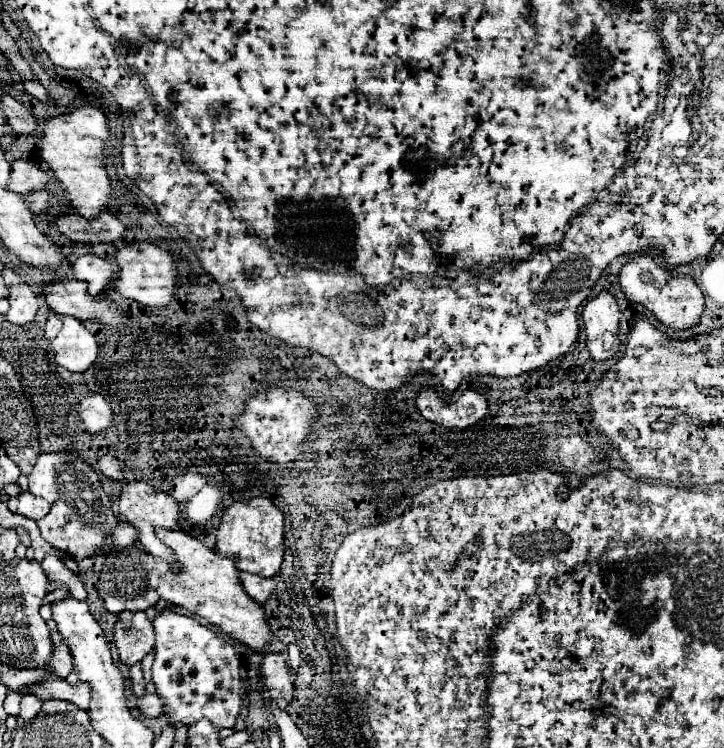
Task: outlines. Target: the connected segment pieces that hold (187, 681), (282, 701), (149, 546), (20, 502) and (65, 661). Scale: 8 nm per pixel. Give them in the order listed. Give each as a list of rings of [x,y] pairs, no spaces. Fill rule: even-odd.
[[[169,608],[153,616],[153,628],[157,636],[153,682],[165,700],[169,722],[191,726],[199,718],[209,718],[217,728],[233,728],[241,708],[241,658],[233,646],[211,628]]]
[[[265,654],[261,662],[261,674],[265,676],[263,686],[269,690],[271,698],[275,698],[277,706],[281,710],[287,708],[287,704],[293,700],[295,694],[295,674],[283,654]]]
[[[139,480],[139,482],[129,482],[123,490],[121,490],[121,496],[119,496],[119,512],[139,530],[139,542],[143,544],[143,548],[151,554],[151,556],[157,556],[157,558],[163,558],[167,562],[171,562],[171,570],[173,572],[179,572],[181,566],[179,562],[175,562],[175,554],[171,548],[165,546],[165,542],[161,542],[155,534],[155,528],[169,528],[169,530],[175,530],[179,528],[179,518],[181,518],[181,506],[179,502],[169,496],[167,492],[163,490],[155,490],[153,486],[149,486],[147,482]]]
[[[21,492],[21,496],[13,504],[13,510],[17,514],[21,514],[21,516],[31,518],[31,520],[39,520],[39,518],[43,518],[47,514],[49,504],[43,498],[33,496],[31,492]]]
[[[63,642],[53,646],[53,658],[51,658],[49,668],[51,668],[59,678],[67,678],[67,674],[73,670],[73,664],[71,664],[71,652],[67,650],[67,646],[65,646]]]

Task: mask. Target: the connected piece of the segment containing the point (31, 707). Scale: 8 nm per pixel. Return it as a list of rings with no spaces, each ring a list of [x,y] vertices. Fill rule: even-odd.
[[[23,694],[23,700],[21,700],[21,714],[19,714],[21,720],[31,722],[31,720],[39,714],[41,706],[43,706],[43,700],[41,700],[41,698],[35,698],[33,694]]]

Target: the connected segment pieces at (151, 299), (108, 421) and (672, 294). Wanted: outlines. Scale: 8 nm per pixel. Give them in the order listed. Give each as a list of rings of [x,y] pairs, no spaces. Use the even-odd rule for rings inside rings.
[[[139,242],[127,248],[119,248],[115,258],[119,264],[115,288],[121,292],[121,296],[135,300],[143,306],[167,306],[175,298],[179,290],[179,276],[175,260],[167,250],[147,242]]]
[[[89,394],[81,400],[81,420],[91,434],[109,430],[115,424],[115,412],[103,394]]]
[[[631,254],[619,272],[619,284],[631,302],[643,304],[647,310],[651,310],[657,316],[659,322],[677,330],[685,330],[697,324],[705,308],[701,288],[691,276],[675,274],[659,266],[657,260],[649,254]]]

